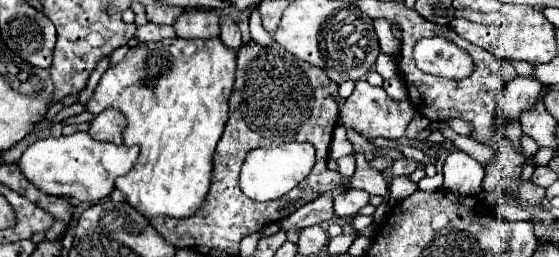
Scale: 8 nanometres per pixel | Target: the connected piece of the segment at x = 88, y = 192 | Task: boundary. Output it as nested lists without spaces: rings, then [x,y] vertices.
[[[85,131],[61,137],[43,137],[31,143],[19,159],[21,173],[43,193],[59,197],[75,197],[85,203],[97,203],[113,191],[113,181],[125,175],[137,161],[137,147],[101,143]]]

